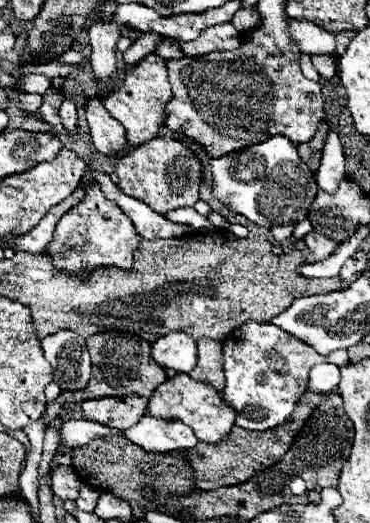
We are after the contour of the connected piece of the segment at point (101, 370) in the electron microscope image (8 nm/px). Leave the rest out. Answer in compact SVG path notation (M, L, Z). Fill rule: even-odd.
M99 332L87 338L87 346L93 358L93 374L91 380L83 390L77 392L63 392L47 404L47 410L43 414L45 428L59 416L61 406L65 402L83 402L87 398L101 398L101 396L125 396L125 394L145 394L151 396L153 388L157 388L161 382L167 380L165 370L153 362L151 358L151 344L147 340L129 338L123 332Z

